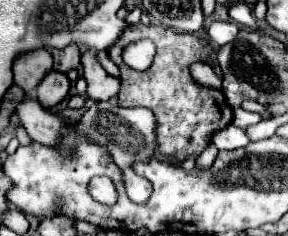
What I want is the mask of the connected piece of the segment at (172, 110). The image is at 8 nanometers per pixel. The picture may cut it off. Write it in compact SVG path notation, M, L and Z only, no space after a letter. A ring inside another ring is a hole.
M127 26L123 36L111 46L109 58L121 70L121 90L119 90L119 106L145 106L153 110L157 118L157 142L159 152L167 156L175 156L177 160L185 160L189 154L201 154L209 144L209 134L225 128L233 120L233 110L223 98L221 90L211 90L199 86L191 74L189 64L197 60L207 60L211 54L211 46L205 40L195 38L193 34L177 34L171 28L163 26ZM135 38L149 38L157 46L157 56L145 72L135 72L125 66L121 60L121 52L127 44L135 42Z

